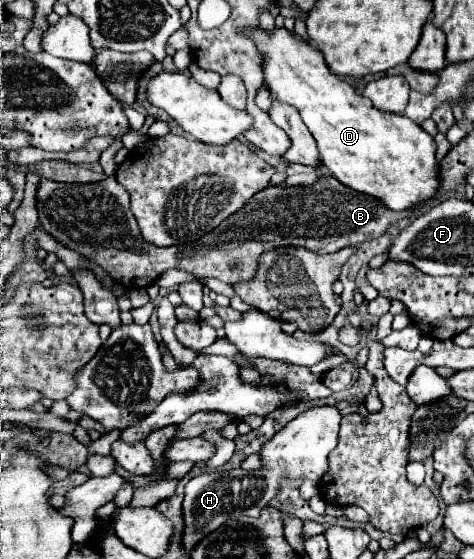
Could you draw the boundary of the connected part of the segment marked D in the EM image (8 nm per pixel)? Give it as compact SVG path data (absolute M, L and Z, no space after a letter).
M247 27L241 29L243 35L255 41L259 55L261 55L261 67L263 67L263 83L269 89L271 97L275 101L287 103L295 107L315 137L319 145L319 155L323 165L331 171L335 179L345 183L347 187L373 195L381 199L389 209L403 211L409 209L429 197L435 195L439 181L437 181L437 161L435 161L435 141L429 133L421 129L415 121L409 121L409 117L399 113L387 113L373 107L373 103L367 101L367 97L359 95L347 81L339 79L335 73L331 73L321 57L321 53L295 35L293 31L287 31L285 27L275 27L273 31L267 31L263 27Z

